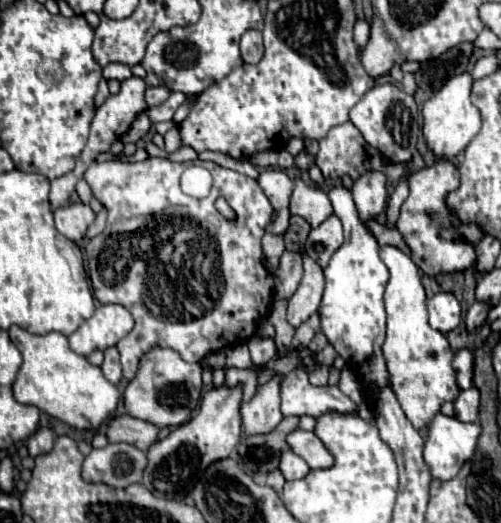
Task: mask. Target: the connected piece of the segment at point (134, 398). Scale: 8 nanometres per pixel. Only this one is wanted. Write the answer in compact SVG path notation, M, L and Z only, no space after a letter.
M154 346L150 352L146 352L142 356L140 366L138 366L138 374L128 384L128 388L124 392L124 406L126 406L128 414L134 418L140 418L140 420L148 420L148 422L162 426L162 428L164 426L180 426L180 424L188 422L190 414L192 414L190 406L186 406L184 402L164 404L160 400L160 392L166 384L182 384L182 388L180 388L180 390L184 390L182 396L200 396L200 392L202 392L202 366L182 360L176 350Z

